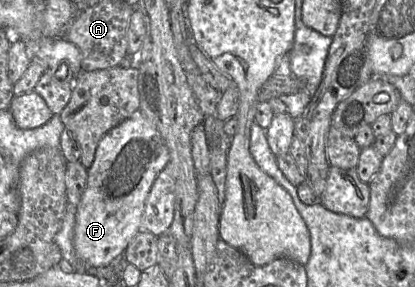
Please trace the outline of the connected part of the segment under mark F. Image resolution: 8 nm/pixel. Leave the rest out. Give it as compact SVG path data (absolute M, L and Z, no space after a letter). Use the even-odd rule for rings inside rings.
M140 111L102 137L75 214L73 247L84 266L105 268L123 257L129 242L142 230L146 199L169 159L159 131Z

